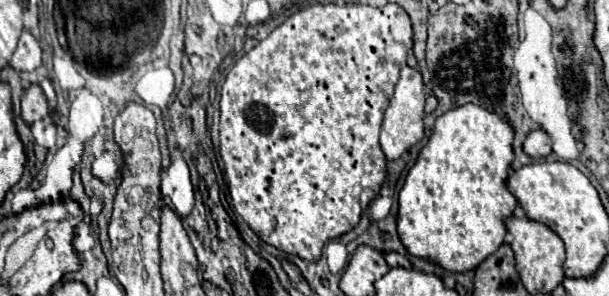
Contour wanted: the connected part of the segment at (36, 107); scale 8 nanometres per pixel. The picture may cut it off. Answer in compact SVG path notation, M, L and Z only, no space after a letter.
M36 84L28 86L28 88L24 90L24 94L22 94L22 120L24 120L28 126L32 126L34 122L44 120L48 114L50 114L50 110L48 110L48 100L46 100L42 88L36 86Z

